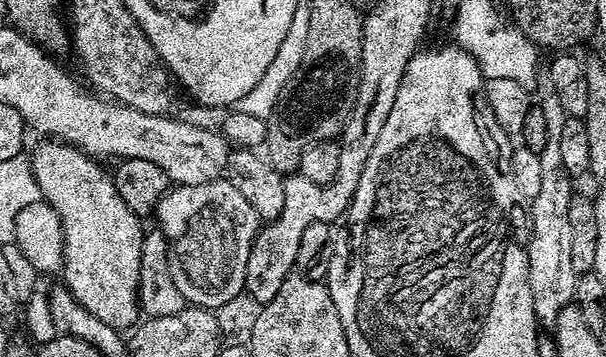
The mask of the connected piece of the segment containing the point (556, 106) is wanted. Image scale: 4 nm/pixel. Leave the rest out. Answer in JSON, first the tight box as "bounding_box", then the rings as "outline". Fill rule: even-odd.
{"bounding_box":[526,87,579,327],"outline":[[[546,87],[541,93],[540,108],[544,111],[544,119],[548,119],[548,143],[544,143],[540,153],[540,192],[533,197],[528,209],[530,239],[526,243],[526,254],[534,313],[543,326],[553,327],[560,311],[564,311],[564,307],[574,301],[574,288],[579,274],[572,267],[572,223],[568,219],[572,174],[564,167],[564,159],[560,155],[560,130],[568,114],[564,107],[560,107],[560,99],[556,99],[553,89]]]}

